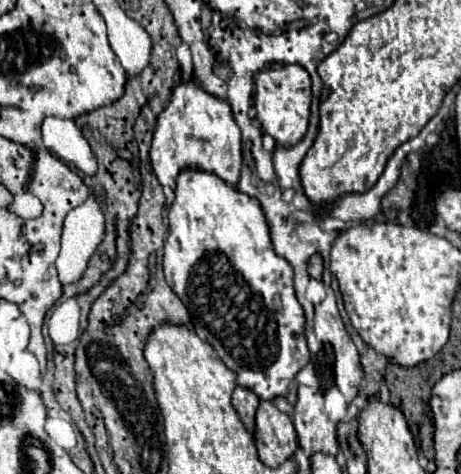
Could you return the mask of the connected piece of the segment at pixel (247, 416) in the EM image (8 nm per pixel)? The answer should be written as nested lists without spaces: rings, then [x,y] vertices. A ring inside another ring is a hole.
[[[237,386],[233,392],[233,406],[249,434],[255,434],[255,412],[259,406],[259,398],[251,390]]]

